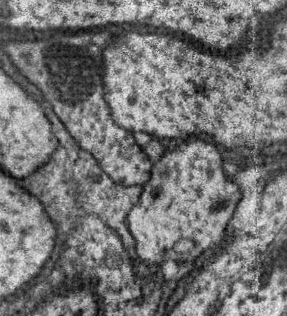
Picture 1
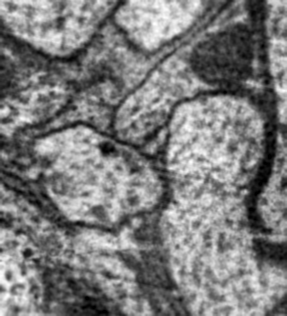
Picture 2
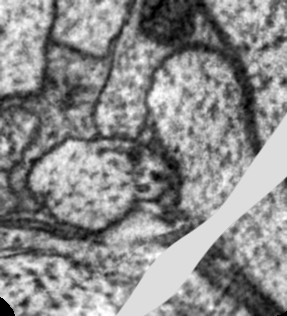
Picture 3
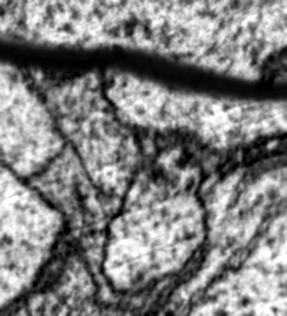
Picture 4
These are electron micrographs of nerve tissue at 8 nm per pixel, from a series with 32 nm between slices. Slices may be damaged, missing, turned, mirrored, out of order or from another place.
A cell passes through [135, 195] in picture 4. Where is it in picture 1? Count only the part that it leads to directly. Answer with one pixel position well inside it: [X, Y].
[184, 211]

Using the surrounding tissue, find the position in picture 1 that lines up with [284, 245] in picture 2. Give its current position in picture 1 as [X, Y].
[264, 26]

